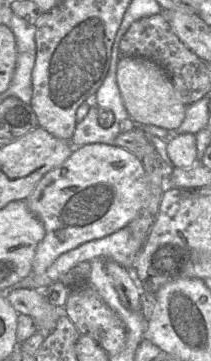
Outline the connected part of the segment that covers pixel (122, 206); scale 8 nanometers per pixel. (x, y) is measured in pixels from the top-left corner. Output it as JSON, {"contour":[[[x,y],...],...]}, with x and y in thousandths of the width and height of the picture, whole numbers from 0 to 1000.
{"contour":[[[483,396],[351,410],[284,460],[237,471],[190,496],[123,554],[133,579],[199,615],[213,634],[213,654],[180,676],[156,715],[152,756],[190,762],[289,704],[607,626],[687,573],[701,532],[701,496],[673,452],[597,413]]]}

